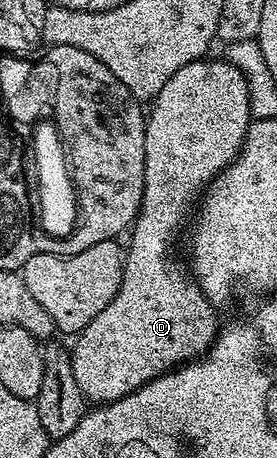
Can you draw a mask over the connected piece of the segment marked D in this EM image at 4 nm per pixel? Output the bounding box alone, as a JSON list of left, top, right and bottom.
[72,59,252,403]

